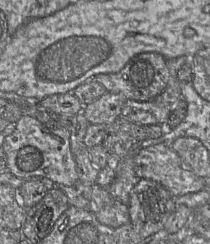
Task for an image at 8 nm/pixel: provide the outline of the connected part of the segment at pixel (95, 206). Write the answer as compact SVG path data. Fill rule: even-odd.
M30 178L30 179L39 179L47 187L47 189L57 188L61 190L68 197L70 205L78 207L78 208L82 208L84 210L91 212L92 214L95 215L95 217L101 224L109 226L110 228L120 227L124 224L128 224L130 221L128 205L121 203L119 200L114 198L106 188L98 184L85 184L79 181L73 186L64 186L61 184L56 184L48 178Z

